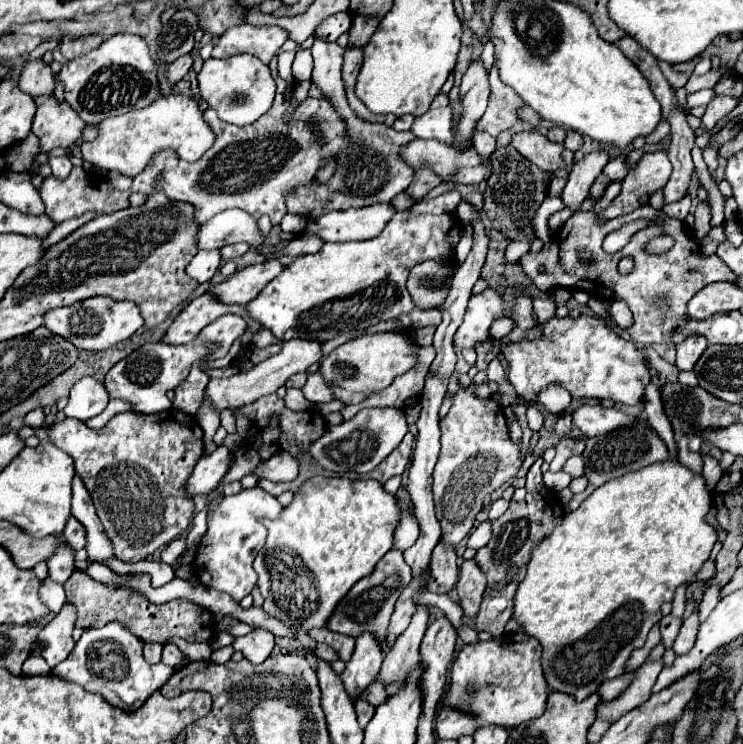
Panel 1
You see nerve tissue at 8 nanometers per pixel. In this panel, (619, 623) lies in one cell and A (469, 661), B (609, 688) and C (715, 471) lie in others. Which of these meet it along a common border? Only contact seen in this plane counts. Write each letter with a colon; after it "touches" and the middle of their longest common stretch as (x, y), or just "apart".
A: touches (540, 657)
B: touches (608, 679)
C: touches (705, 485)

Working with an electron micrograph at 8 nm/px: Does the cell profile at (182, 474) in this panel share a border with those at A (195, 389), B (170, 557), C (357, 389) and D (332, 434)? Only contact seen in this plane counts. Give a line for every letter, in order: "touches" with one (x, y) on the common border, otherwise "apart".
A: touches (182, 410)
B: touches (170, 542)
C: apart
D: apart

